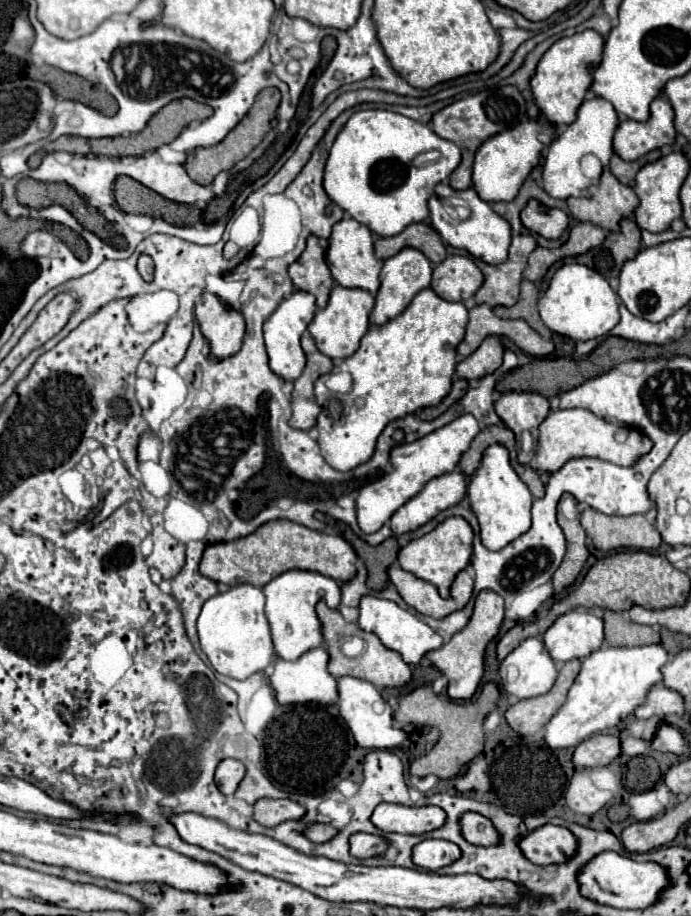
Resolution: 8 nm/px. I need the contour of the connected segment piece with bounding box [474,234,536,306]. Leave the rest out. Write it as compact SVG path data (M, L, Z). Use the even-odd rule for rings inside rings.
M518 234L512 238L510 256L506 262L492 266L482 260L476 260L476 266L484 274L484 284L474 294L476 304L514 306L518 302L526 260L534 248L536 240L530 234Z

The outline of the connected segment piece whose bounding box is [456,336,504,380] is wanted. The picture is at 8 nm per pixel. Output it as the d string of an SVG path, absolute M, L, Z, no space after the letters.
M488 336L474 354L458 362L456 374L458 378L464 378L464 380L492 374L502 364L502 354L504 354L504 348L500 340L496 336Z

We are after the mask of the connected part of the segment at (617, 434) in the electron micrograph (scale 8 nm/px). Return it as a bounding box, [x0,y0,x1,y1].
[536,408,652,472]

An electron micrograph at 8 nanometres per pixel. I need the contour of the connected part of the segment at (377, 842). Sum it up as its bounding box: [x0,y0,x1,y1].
[350,834,386,858]

